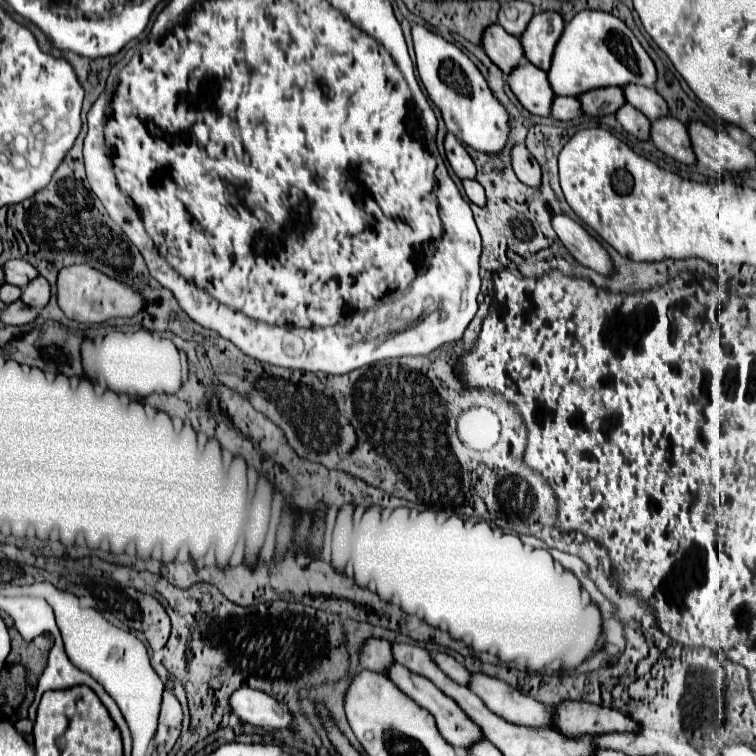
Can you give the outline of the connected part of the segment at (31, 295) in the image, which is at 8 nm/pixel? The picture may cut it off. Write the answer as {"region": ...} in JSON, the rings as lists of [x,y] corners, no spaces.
{"region":[[[38,276],[36,280],[32,280],[32,284],[28,284],[28,288],[22,290],[22,302],[34,308],[44,308],[50,300],[50,284],[46,278]]]}

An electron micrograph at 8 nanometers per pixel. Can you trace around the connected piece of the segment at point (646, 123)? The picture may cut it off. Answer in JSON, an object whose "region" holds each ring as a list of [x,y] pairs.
{"region":[[[624,104],[624,108],[620,108],[620,112],[616,112],[616,118],[622,124],[622,128],[626,132],[630,132],[632,136],[636,136],[640,140],[650,140],[650,124],[652,122],[634,106]]]}

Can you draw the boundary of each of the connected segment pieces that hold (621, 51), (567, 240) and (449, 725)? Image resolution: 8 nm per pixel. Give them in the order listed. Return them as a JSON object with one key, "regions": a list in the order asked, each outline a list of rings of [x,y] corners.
{"regions":[[[[582,10],[566,24],[548,76],[552,90],[558,96],[580,96],[588,90],[606,86],[622,88],[628,84],[642,84],[646,88],[654,88],[656,66],[638,38],[620,18],[602,10]]],[[[560,214],[560,216],[554,216],[552,226],[554,226],[558,238],[562,240],[562,244],[566,246],[566,250],[582,266],[588,266],[602,276],[612,276],[614,274],[614,264],[612,264],[610,254],[578,222]]],[[[396,664],[396,668],[392,668],[392,676],[390,680],[406,694],[410,696],[418,706],[422,706],[424,710],[428,710],[434,718],[436,718],[436,724],[438,724],[438,730],[442,734],[442,738],[452,744],[454,748],[462,748],[462,750],[470,750],[474,744],[478,744],[480,740],[484,740],[484,732],[478,724],[474,724],[466,714],[464,710],[454,702],[450,700],[444,692],[440,692],[432,682],[428,682],[424,676],[418,676],[418,674],[412,674],[408,668]]]]}

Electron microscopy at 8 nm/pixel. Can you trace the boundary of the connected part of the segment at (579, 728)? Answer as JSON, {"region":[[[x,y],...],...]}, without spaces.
{"region":[[[562,702],[552,712],[556,714],[556,726],[568,738],[608,732],[640,732],[640,724],[630,716],[588,702]]]}

